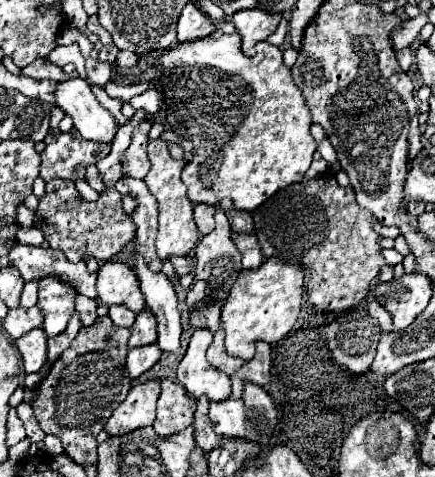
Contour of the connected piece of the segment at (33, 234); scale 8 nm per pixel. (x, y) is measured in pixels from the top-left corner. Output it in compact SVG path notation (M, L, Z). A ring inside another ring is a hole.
M25 226L19 228L17 240L19 240L19 244L27 244L27 246L41 246L43 244L41 232L37 228L25 228Z

